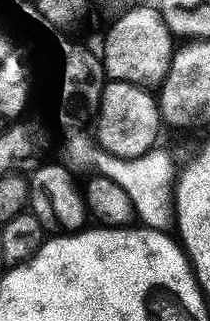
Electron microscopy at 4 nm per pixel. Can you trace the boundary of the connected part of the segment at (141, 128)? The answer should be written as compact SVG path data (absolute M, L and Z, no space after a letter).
M108 81L103 88L103 99L99 101L97 119L99 118L98 143L108 155L115 160L136 158L149 152L156 145L161 127L159 100L150 94L146 85L137 82Z

